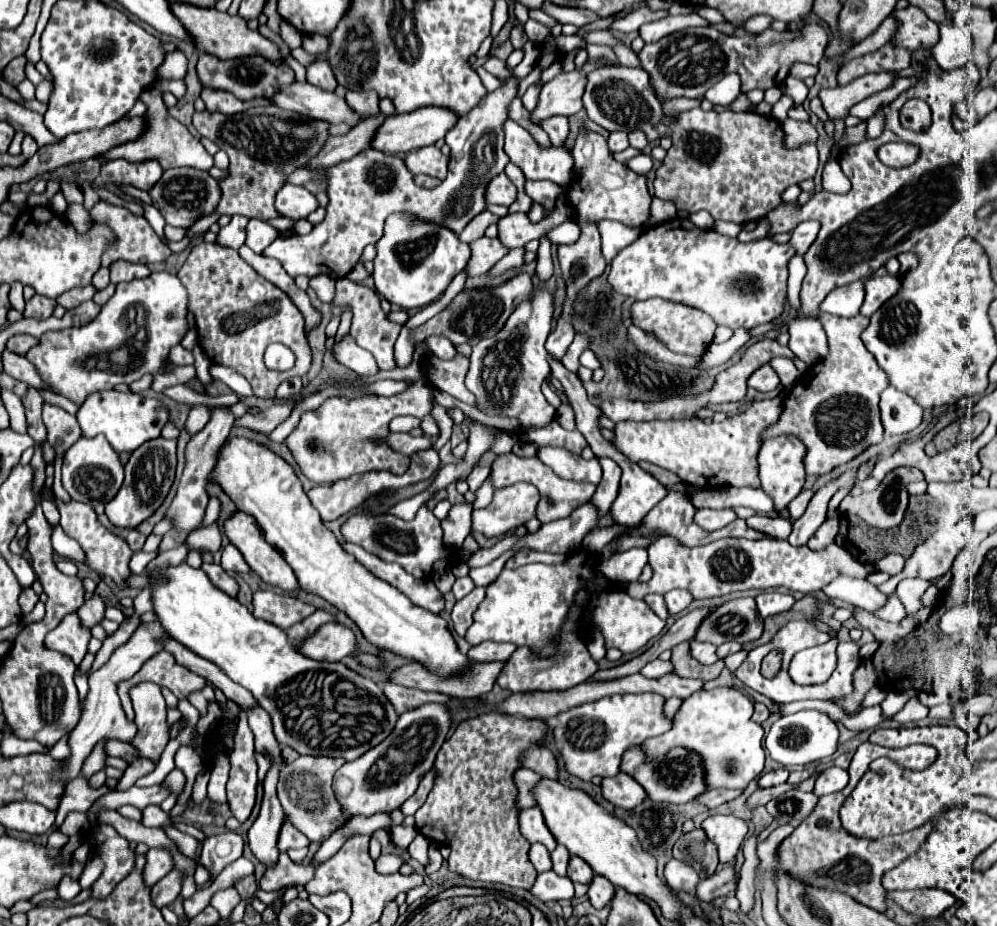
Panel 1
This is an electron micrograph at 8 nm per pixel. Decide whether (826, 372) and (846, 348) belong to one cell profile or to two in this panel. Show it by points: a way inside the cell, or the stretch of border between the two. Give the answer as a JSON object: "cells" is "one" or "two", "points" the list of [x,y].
{"cells":"one","points":[[840,365]]}

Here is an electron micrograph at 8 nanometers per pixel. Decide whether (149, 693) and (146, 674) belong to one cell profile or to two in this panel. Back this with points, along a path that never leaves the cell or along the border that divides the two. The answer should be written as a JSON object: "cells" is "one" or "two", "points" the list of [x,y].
{"cells":"two","points":[[133,720],[134,711],[131,708],[130,690],[135,685],[145,681],[152,681],[162,688]]}

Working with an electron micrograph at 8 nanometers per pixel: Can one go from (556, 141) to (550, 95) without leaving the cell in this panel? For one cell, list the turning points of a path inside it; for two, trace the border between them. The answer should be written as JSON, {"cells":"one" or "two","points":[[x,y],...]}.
{"cells":"two","points":[[541,126],[541,123],[545,119],[550,119],[554,116],[568,116]]}

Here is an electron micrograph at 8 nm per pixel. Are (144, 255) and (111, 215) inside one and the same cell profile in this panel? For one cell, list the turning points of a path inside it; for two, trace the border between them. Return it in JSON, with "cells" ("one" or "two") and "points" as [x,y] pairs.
{"cells":"one","points":[[137,236]]}

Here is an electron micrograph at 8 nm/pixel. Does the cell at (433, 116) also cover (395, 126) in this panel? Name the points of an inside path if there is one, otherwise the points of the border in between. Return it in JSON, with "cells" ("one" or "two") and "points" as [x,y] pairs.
{"cells":"one","points":[[414,120]]}

